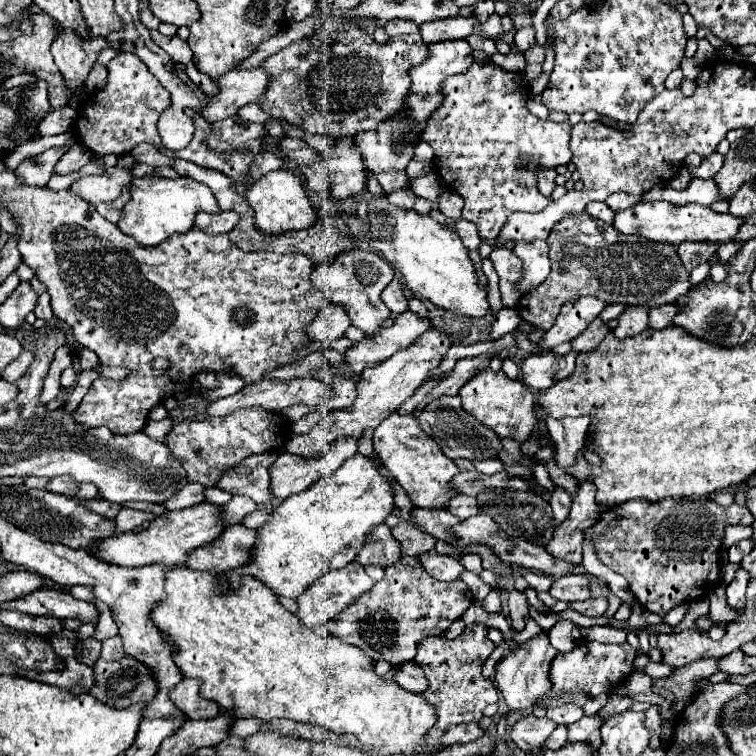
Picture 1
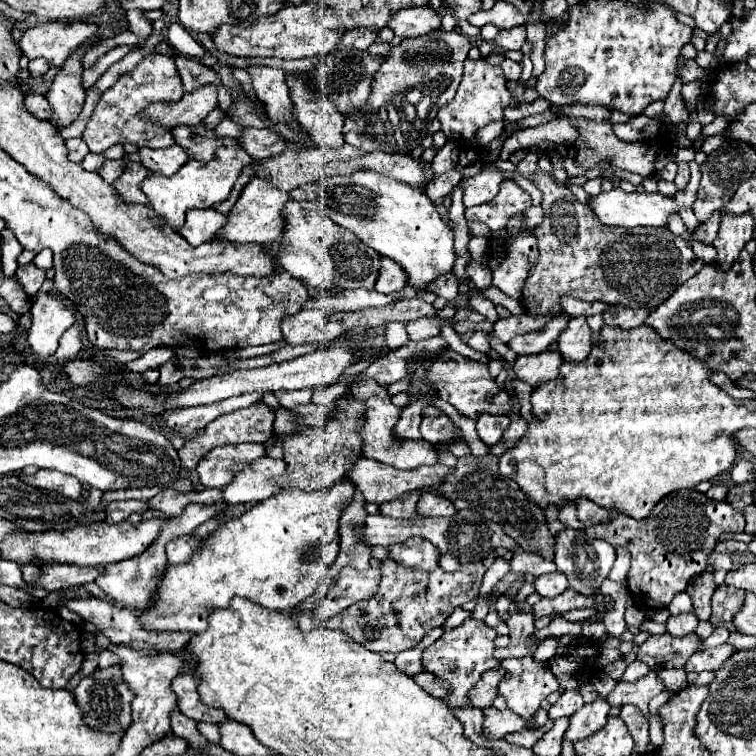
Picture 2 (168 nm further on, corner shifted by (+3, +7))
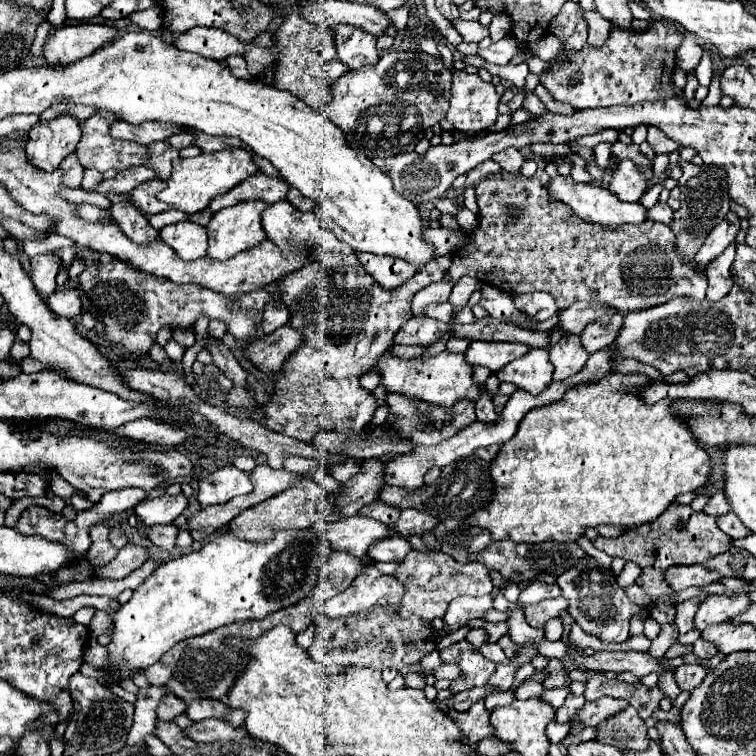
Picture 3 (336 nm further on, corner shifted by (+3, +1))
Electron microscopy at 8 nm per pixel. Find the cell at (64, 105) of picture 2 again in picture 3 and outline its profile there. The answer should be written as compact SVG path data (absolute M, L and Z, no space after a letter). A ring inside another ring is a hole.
M56 117L50 123L38 123L30 129L26 155L36 169L56 171L68 155L76 153L78 141L78 121L72 117Z

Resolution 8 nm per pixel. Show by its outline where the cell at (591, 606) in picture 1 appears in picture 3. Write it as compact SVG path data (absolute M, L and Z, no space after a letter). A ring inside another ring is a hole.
M564 597L558 599L548 599L544 603L536 603L536 605L528 605L524 607L526 613L526 621L532 627L544 627L544 623L552 617L558 617L560 611L564 611L568 605L568 601Z

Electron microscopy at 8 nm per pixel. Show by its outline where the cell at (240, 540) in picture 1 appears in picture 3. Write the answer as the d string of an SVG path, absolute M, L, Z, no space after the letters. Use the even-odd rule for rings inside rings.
M152 525L152 527L148 527L148 539L162 549L174 549L176 535L178 535L178 529L174 529L174 525Z

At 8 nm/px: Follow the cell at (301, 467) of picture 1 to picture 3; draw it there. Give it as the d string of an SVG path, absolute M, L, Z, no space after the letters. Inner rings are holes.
M226 465L222 469L202 477L198 483L198 495L196 495L200 501L200 507L228 503L230 499L234 499L238 495L246 495L248 491L254 489L248 475L250 473L244 473L244 471L236 469L234 465Z

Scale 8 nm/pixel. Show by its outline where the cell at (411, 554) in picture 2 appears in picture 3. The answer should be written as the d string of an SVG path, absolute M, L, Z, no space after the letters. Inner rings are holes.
M392 535L392 539L382 539L380 543L374 543L368 547L368 557L374 561L396 561L400 563L412 547L408 541L400 535Z

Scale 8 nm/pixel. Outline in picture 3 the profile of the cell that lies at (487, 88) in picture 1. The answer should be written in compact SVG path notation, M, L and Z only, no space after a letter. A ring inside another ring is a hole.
M454 71L452 97L446 119L462 133L474 135L488 129L498 117L500 97L492 83L466 71Z

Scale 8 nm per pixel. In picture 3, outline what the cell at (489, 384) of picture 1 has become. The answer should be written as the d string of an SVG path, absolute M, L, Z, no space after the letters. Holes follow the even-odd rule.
M386 351L376 367L372 369L380 375L380 385L386 387L386 391L396 391L396 393L404 393L404 395L412 395L418 399L424 399L428 403L434 405L442 405L442 407L452 407L458 399L472 399L476 401L480 395L480 385L472 381L472 365L466 363L464 355L454 355L450 351L442 351L436 357L424 359L424 361L404 361L398 359L396 355L392 355L390 351Z

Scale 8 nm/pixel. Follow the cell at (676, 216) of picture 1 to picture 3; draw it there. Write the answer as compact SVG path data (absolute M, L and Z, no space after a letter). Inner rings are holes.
M556 175L554 179L550 179L546 187L548 187L548 199L566 203L572 209L572 213L576 213L582 221L600 223L604 227L608 227L608 225L626 225L626 223L636 225L636 223L646 221L646 209L640 203L624 203L604 187L576 183L572 177L562 177L562 175Z

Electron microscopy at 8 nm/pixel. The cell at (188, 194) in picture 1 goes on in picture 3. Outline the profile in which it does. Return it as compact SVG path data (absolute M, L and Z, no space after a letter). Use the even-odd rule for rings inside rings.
M242 147L222 149L216 153L202 153L202 155L192 157L192 159L180 157L180 159L176 159L176 165L172 169L172 177L168 179L168 187L158 195L158 199L172 203L178 211L192 215L192 213L198 213L204 207L208 207L208 203L214 197L228 193L232 187L236 187L246 177L250 177L252 173L258 173L258 171L260 169L256 167L252 153L242 149Z

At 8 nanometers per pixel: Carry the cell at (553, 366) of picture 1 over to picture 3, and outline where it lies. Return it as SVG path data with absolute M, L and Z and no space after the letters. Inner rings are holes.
M532 349L532 351L528 351L528 355L514 359L512 363L508 363L500 371L496 371L496 377L500 381L518 385L520 389L524 389L532 395L538 395L552 381L552 363L548 359L548 351Z

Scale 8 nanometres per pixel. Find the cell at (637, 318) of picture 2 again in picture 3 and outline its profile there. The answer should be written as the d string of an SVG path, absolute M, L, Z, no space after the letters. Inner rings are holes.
M608 315L600 321L590 323L584 329L584 333L580 335L580 341L584 343L584 349L588 353L596 353L596 351L604 349L606 345L610 345L616 339L620 327L622 327L622 315L614 315L614 317Z

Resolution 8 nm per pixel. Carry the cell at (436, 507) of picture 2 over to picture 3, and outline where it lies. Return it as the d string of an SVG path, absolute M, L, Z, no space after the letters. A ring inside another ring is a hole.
M404 509L400 511L400 517L392 527L392 531L396 531L402 537L410 537L410 535L422 535L424 531L430 531L438 521L422 511L416 509Z

